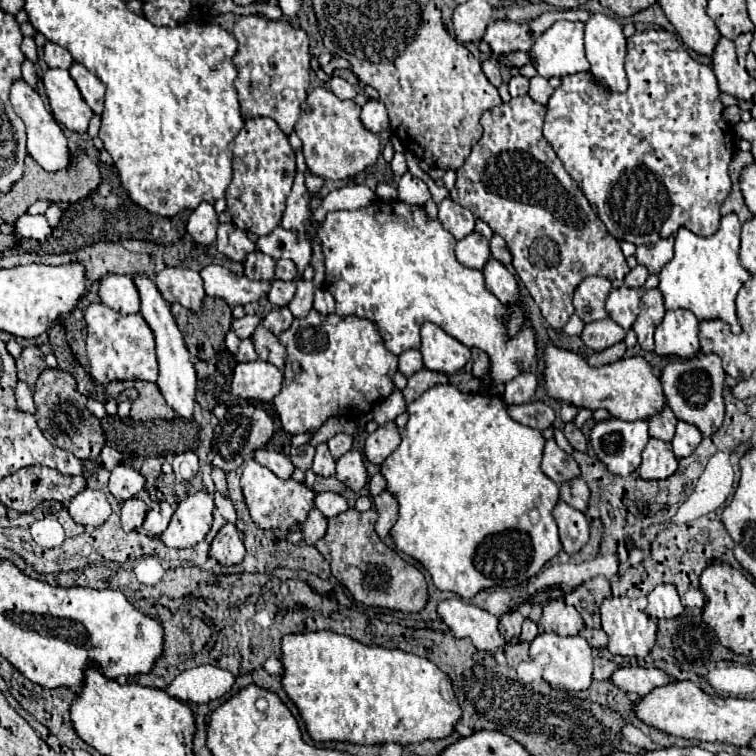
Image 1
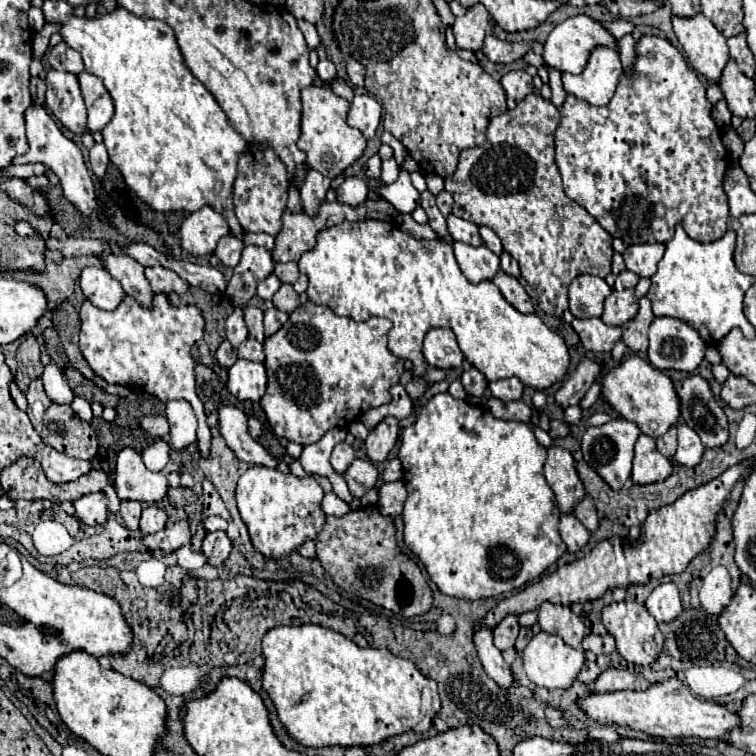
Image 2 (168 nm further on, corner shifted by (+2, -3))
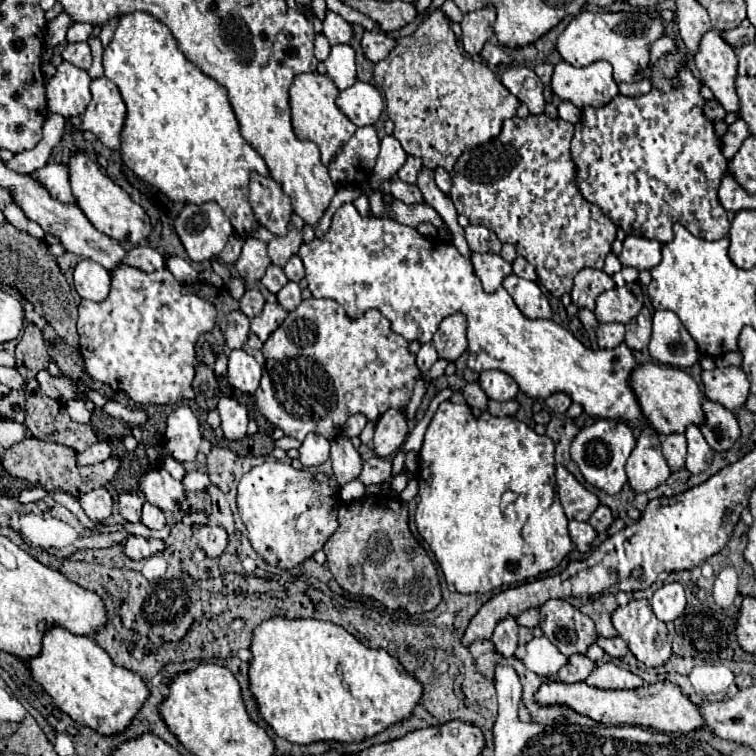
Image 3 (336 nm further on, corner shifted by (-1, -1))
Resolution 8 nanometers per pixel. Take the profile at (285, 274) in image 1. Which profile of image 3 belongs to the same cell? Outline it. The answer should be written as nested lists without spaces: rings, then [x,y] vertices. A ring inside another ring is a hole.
[[[293,255],[293,257],[291,257],[287,263],[285,263],[283,271],[285,271],[287,279],[289,279],[289,281],[295,281],[295,283],[299,283],[299,281],[305,277],[305,271],[303,271],[303,263],[301,263],[301,259],[299,259],[297,255]]]

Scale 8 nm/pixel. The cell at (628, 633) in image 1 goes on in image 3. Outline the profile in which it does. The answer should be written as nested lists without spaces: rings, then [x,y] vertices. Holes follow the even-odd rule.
[[[633,599],[625,607],[617,607],[613,617],[613,627],[617,629],[619,637],[627,643],[629,651],[645,665],[645,667],[661,667],[671,657],[671,637],[661,619],[655,617],[655,613],[649,607],[647,599]]]

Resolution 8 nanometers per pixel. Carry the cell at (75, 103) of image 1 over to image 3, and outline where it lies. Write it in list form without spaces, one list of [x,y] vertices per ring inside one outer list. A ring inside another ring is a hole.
[[[63,61],[57,67],[57,73],[45,85],[49,111],[63,115],[65,119],[81,115],[91,103],[89,83],[91,77],[87,71]]]

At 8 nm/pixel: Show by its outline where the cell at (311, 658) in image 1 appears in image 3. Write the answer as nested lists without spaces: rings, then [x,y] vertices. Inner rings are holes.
[[[273,617],[253,631],[251,653],[253,661],[249,667],[249,683],[251,693],[259,703],[261,717],[279,737],[297,745],[309,745],[315,741],[359,743],[385,731],[389,725],[409,719],[423,697],[423,685],[409,675],[395,657],[391,657],[385,649],[365,647],[335,623]]]

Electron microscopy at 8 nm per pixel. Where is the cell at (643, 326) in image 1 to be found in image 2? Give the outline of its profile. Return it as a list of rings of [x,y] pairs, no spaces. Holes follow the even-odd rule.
[[[646,297],[640,299],[640,309],[638,309],[638,315],[626,323],[622,327],[624,335],[622,335],[622,341],[628,345],[628,349],[632,349],[634,353],[644,353],[648,349],[648,327],[654,319],[654,313],[652,313],[652,307],[650,307],[650,301]]]

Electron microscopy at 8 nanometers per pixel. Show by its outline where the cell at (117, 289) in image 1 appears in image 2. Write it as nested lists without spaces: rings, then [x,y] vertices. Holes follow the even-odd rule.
[[[84,267],[78,281],[84,297],[98,309],[112,311],[124,299],[120,283],[102,267]]]

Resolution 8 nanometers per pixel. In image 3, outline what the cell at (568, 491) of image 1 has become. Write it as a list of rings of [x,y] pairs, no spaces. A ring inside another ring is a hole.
[[[599,505],[599,507],[595,509],[595,513],[591,515],[591,519],[589,519],[589,525],[591,525],[597,533],[607,531],[611,523],[613,523],[613,513],[611,513],[611,509],[609,509],[607,505]]]

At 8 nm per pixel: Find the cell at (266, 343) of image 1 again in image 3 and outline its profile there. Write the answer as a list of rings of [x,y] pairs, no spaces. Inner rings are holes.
[[[251,287],[251,289],[247,289],[245,295],[241,297],[239,305],[241,305],[241,313],[245,313],[249,319],[253,319],[253,317],[257,317],[257,315],[263,311],[265,299],[263,299],[263,295],[261,295],[257,289]]]

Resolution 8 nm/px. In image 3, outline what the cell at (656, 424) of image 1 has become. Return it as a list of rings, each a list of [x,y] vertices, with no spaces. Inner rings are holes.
[[[671,433],[667,437],[663,437],[663,455],[667,459],[667,465],[673,471],[679,471],[685,467],[685,455],[687,455],[687,443],[685,443],[685,435],[679,433]]]

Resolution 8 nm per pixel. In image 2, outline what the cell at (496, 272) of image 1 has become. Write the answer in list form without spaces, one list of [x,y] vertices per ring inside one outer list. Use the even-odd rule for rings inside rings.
[[[498,271],[498,275],[492,279],[492,283],[502,291],[506,301],[510,305],[514,305],[520,313],[534,313],[536,307],[534,307],[530,295],[526,293],[526,289],[520,285],[520,281],[516,277],[506,275],[504,271]]]

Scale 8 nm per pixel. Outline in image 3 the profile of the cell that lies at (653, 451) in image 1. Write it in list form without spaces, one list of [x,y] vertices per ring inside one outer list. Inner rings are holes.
[[[645,427],[637,439],[637,447],[627,459],[627,477],[635,493],[645,493],[665,483],[671,469],[661,453],[661,441],[653,427]]]

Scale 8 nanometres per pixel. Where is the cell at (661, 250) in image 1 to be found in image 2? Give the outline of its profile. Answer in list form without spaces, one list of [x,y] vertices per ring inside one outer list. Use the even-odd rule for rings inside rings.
[[[644,243],[644,245],[628,245],[624,251],[624,263],[628,271],[634,271],[640,277],[652,277],[656,273],[656,265],[664,255],[662,243]]]

